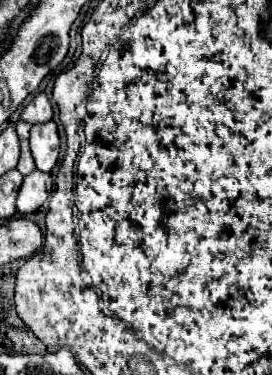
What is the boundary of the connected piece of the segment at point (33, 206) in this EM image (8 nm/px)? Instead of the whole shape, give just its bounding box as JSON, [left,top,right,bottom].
[17,170,53,216]

